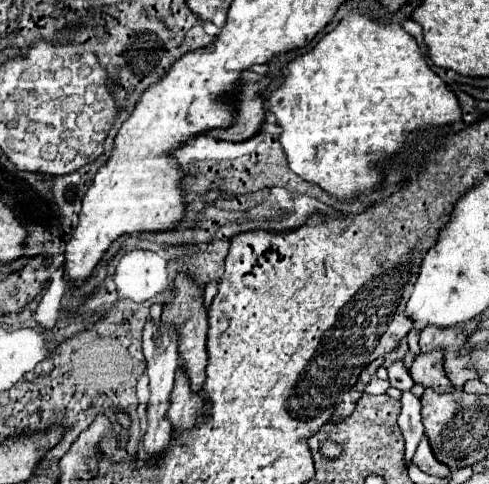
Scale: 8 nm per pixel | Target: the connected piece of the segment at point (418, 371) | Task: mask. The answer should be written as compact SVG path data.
M440 347L434 351L428 351L428 353L420 353L410 367L410 377L416 383L422 383L424 387L432 387L432 389L444 393L452 385L446 379L442 365L444 365L444 351Z

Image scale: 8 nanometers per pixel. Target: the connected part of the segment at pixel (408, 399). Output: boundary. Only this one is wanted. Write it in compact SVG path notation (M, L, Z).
M402 391L400 405L402 407L400 407L400 415L398 415L398 427L400 427L400 431L404 435L404 441L406 441L404 463L408 465L408 461L412 459L412 455L418 447L418 441L424 435L424 425L420 423L422 421L422 417L420 417L422 403L412 391Z

